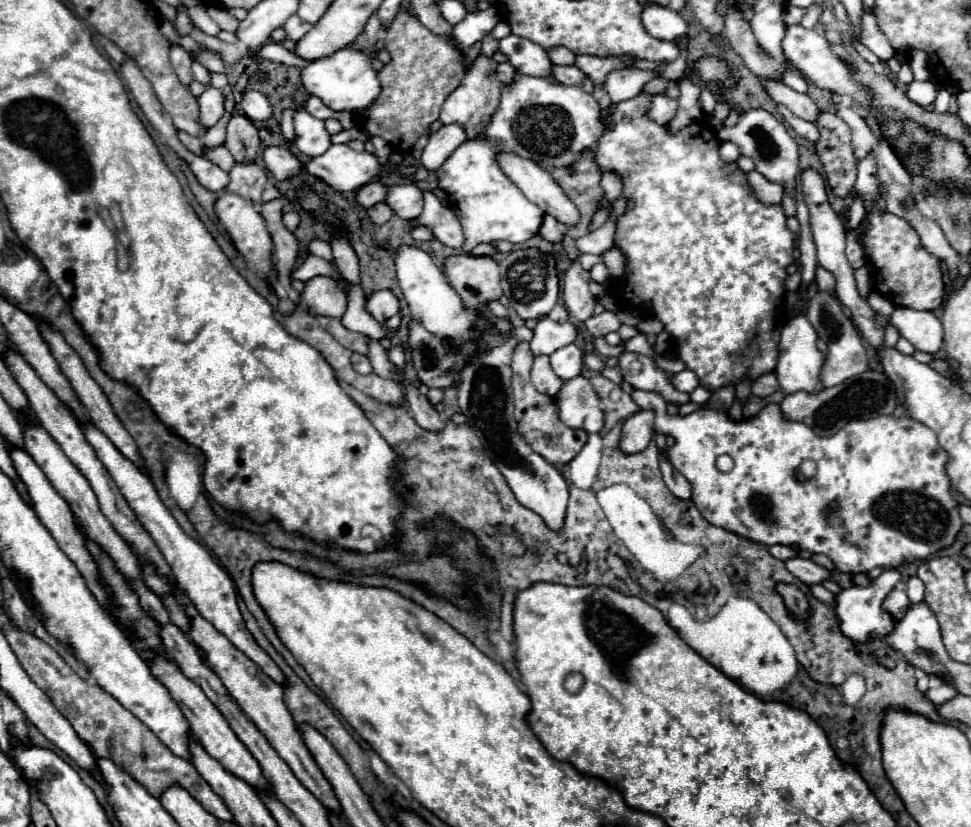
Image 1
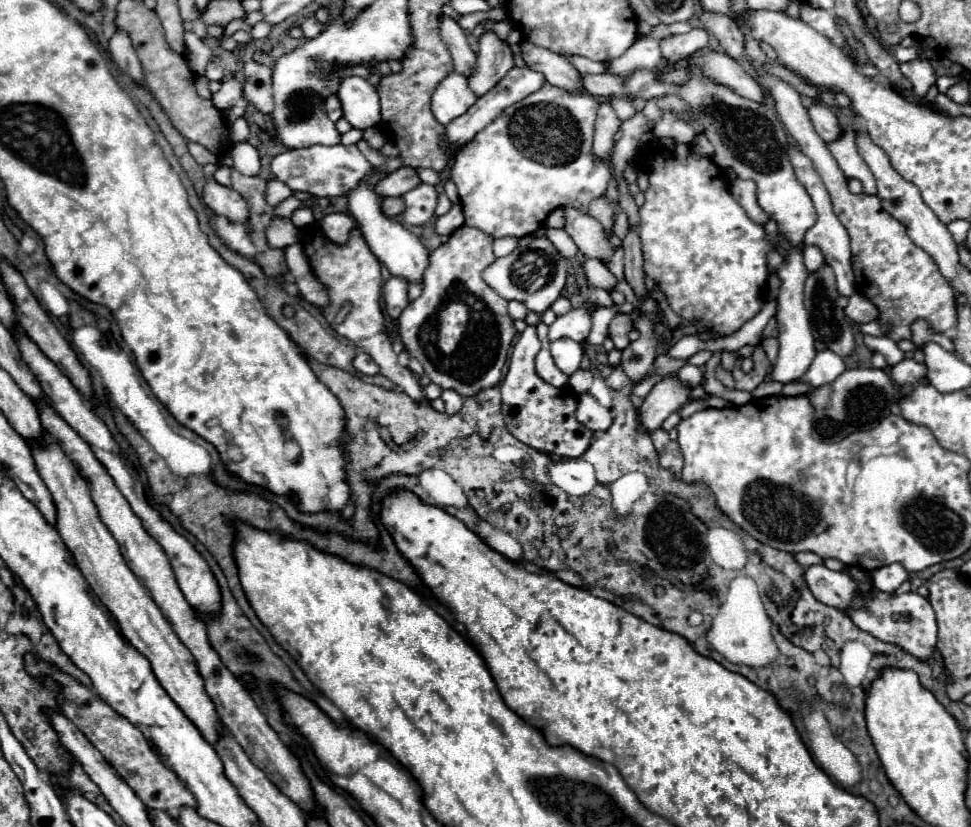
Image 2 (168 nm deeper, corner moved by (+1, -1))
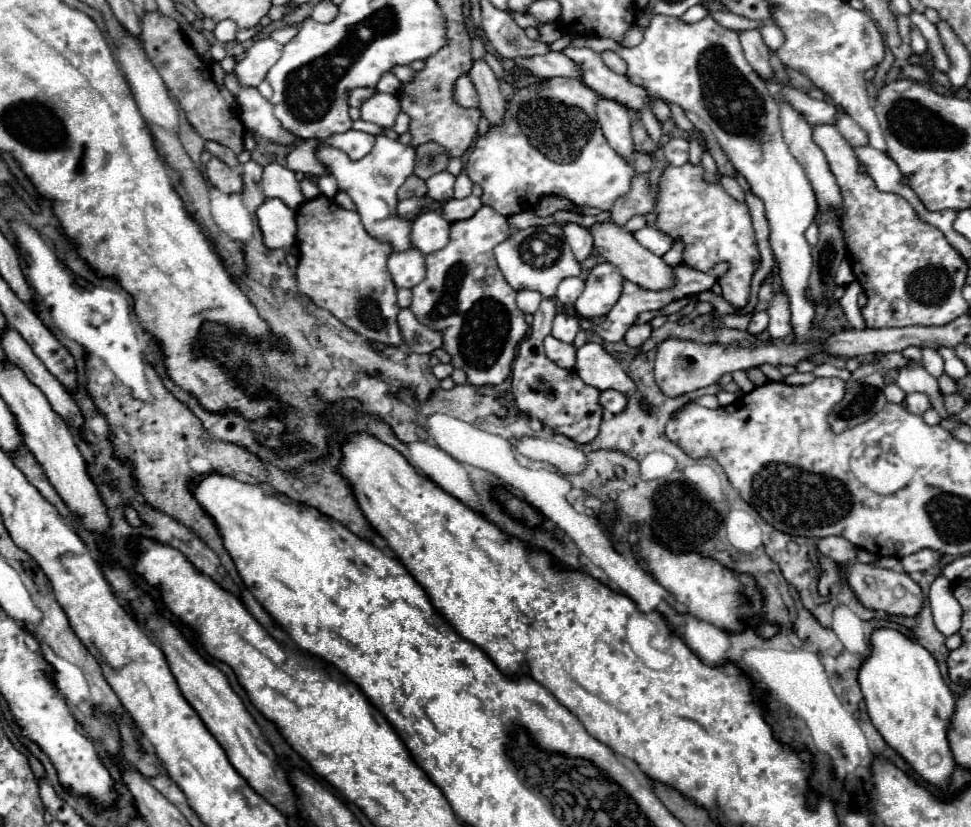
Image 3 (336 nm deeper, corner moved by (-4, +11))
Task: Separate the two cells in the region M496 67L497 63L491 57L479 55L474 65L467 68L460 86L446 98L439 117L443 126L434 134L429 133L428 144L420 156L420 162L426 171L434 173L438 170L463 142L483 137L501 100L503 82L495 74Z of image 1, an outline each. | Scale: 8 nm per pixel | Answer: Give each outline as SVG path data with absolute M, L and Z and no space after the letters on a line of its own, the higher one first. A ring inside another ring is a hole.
M479 55L476 58L474 65L467 68L460 86L451 92L442 105L439 117L442 125L461 124L464 127L467 140L483 137L501 100L503 82L500 82L495 74L496 67L497 63L491 57Z
M461 124L443 125L434 134L429 133L428 144L420 156L422 166L434 173L463 142L467 142L467 136Z

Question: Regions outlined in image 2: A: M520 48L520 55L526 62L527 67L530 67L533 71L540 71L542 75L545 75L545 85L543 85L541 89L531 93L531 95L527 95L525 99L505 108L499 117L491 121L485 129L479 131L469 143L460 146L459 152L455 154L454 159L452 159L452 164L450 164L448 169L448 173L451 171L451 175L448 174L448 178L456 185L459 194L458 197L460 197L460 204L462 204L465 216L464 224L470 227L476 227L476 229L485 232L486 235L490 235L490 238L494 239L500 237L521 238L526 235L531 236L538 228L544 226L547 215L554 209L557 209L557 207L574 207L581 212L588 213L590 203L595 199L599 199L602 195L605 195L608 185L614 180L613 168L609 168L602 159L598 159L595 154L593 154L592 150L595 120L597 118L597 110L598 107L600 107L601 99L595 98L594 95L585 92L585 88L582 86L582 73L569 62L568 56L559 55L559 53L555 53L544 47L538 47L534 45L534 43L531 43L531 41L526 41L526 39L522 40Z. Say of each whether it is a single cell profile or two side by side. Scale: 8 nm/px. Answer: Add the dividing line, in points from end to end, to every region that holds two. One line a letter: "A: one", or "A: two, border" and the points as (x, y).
A: two, border (546, 82), (548, 81), (573, 92), (584, 92)

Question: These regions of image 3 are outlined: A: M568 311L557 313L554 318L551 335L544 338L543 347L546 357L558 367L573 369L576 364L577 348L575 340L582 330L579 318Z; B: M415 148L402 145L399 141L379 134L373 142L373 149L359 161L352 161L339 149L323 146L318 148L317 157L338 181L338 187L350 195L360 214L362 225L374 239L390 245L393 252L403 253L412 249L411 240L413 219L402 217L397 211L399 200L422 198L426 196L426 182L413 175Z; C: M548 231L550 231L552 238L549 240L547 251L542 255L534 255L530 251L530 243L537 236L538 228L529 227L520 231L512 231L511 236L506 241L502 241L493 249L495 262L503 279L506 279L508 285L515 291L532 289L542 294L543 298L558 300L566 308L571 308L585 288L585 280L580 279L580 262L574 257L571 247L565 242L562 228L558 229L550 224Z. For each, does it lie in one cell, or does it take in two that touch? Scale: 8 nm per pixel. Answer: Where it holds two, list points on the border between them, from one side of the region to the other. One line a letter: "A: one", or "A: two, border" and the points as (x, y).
A: two, border (551, 336), (563, 341), (574, 344)
B: two, border (412, 175), (410, 174), (397, 189), (396, 198), (398, 200)
C: two, border (579, 276), (574, 275), (565, 278), (557, 286), (554, 298)

